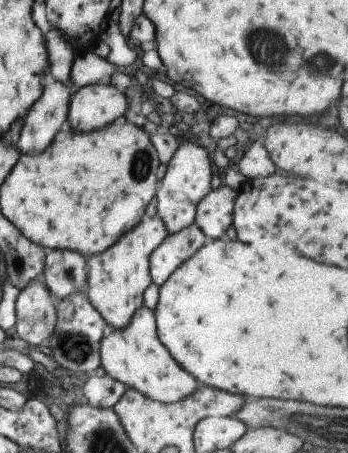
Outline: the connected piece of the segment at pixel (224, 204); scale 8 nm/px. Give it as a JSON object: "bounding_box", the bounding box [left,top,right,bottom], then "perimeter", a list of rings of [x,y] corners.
{"bounding_box":[193,185,237,239],"perimeter":[[[225,185],[208,190],[195,205],[193,222],[200,228],[206,239],[224,235],[226,227],[232,224],[233,201],[237,191]]]}

